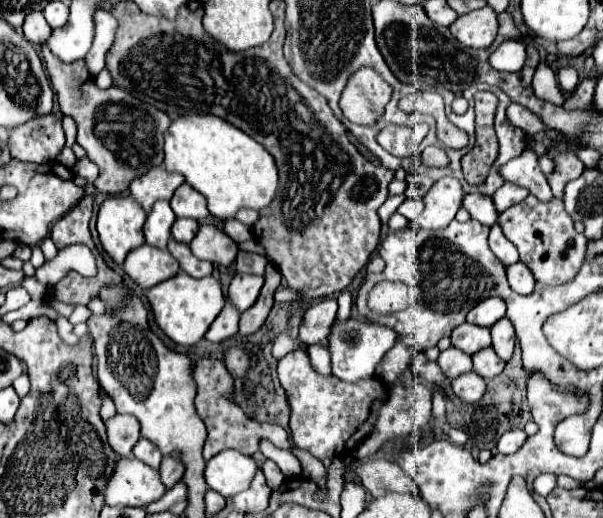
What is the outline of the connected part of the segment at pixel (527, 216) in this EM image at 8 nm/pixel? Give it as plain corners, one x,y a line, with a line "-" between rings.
529,195
521,203
501,213
497,223
501,225
505,237
517,247
519,261
531,269
535,281
541,285
557,287
569,283
579,273
587,251
587,239
583,233
573,229
573,219
567,215
561,199
541,203
537,197

